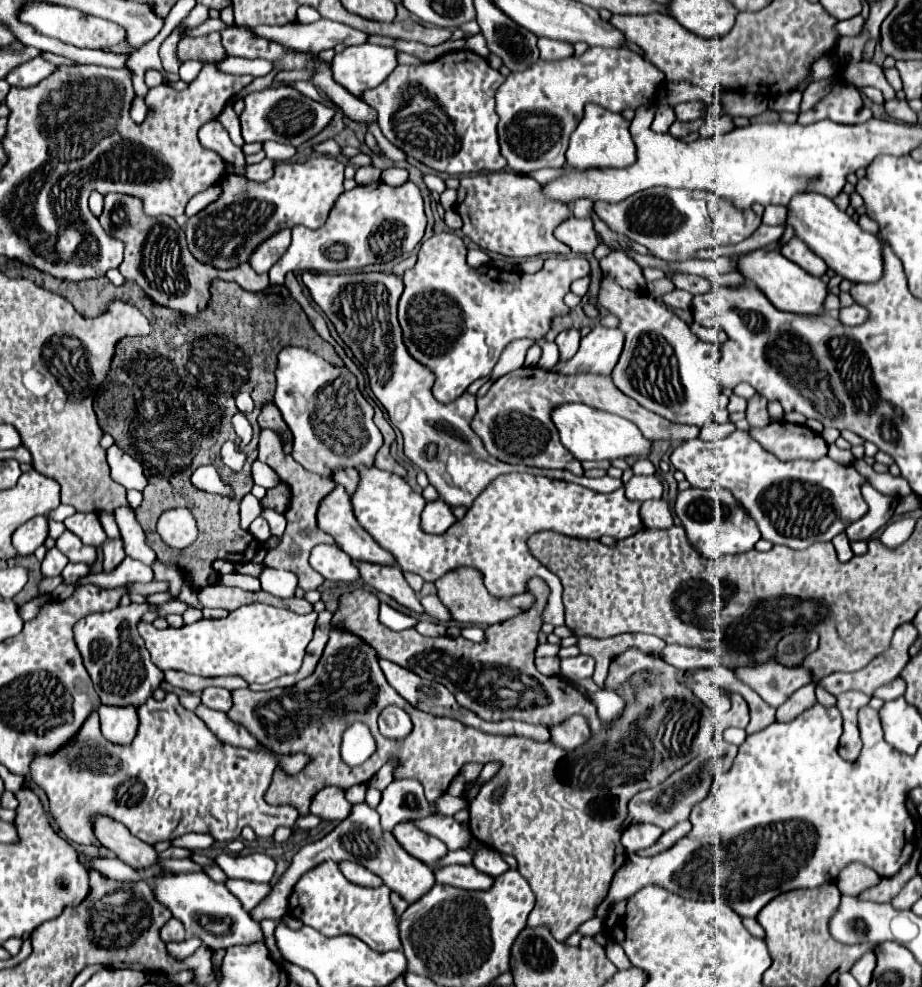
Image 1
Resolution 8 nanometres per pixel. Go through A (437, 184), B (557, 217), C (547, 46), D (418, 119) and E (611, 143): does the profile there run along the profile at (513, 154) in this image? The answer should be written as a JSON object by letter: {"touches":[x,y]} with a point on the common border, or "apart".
{"A":"apart","B":{"touches":[516,171]},"C":{"touches":[556,60]},"D":{"touches":[497,124]},"E":{"touches":[580,120]}}

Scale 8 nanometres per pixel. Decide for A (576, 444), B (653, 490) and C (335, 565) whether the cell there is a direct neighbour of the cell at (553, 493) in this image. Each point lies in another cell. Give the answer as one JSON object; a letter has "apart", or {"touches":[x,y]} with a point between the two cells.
{"A":"apart","B":{"touches":[628,498]},"C":"apart"}

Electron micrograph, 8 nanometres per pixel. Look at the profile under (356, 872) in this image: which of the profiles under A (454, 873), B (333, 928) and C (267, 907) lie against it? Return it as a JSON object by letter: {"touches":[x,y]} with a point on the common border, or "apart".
{"A":"apart","B":{"touches":[355,883]},"C":{"touches":[364,867]}}

